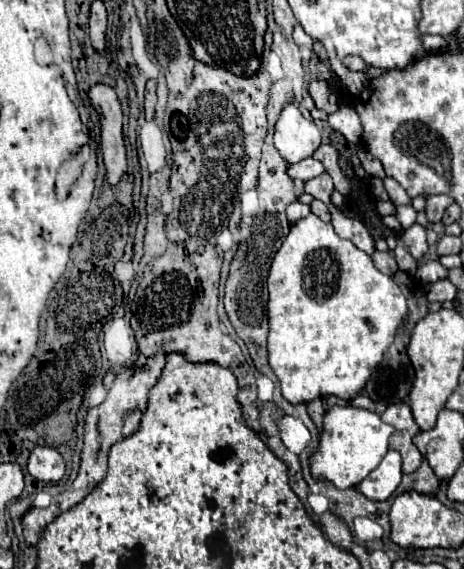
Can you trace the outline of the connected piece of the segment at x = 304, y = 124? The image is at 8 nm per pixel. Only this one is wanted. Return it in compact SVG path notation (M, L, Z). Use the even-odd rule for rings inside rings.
M288 104L276 122L274 146L290 164L296 164L316 152L320 146L320 130L314 120L304 118L294 104Z

